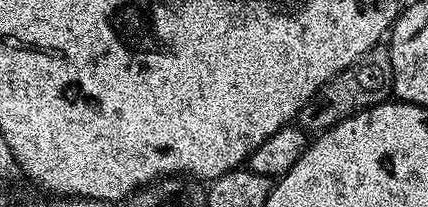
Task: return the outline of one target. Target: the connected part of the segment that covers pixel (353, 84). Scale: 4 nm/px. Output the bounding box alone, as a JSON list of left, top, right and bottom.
[296,42,393,134]

